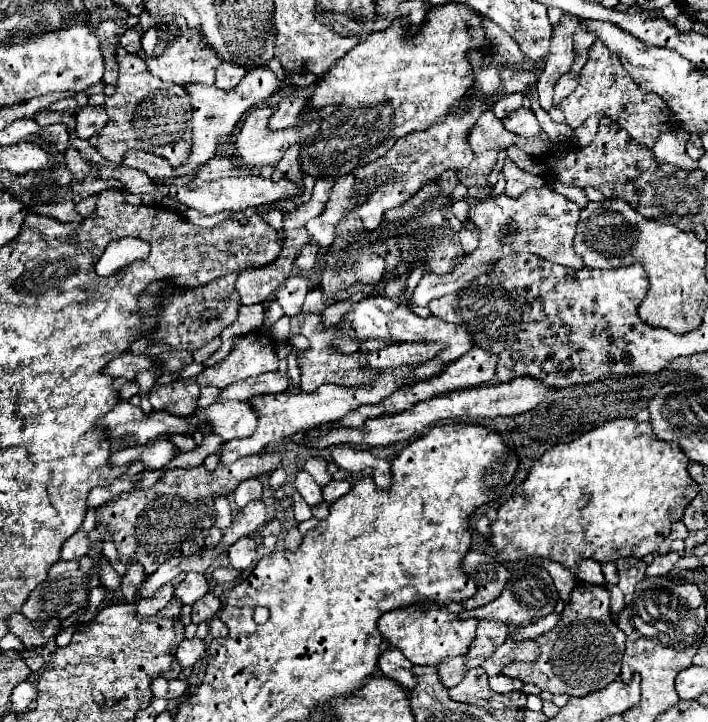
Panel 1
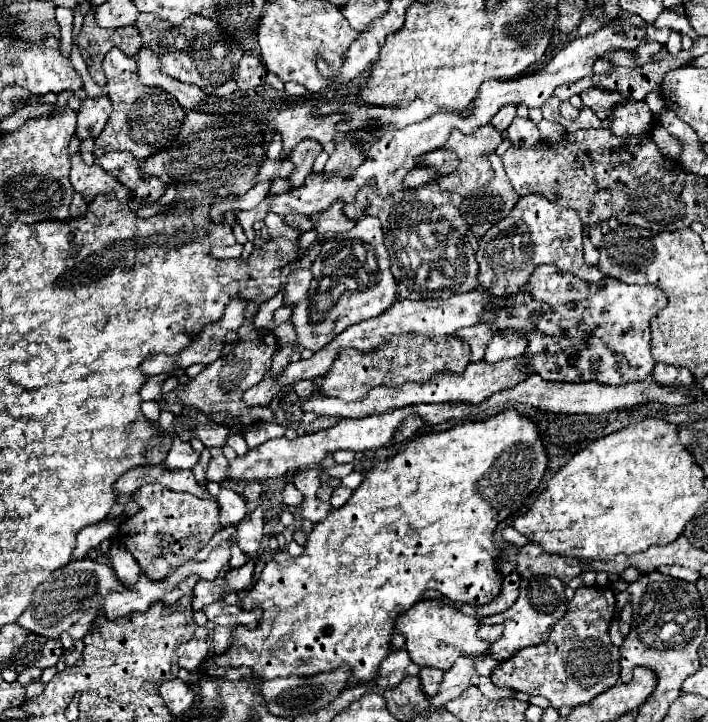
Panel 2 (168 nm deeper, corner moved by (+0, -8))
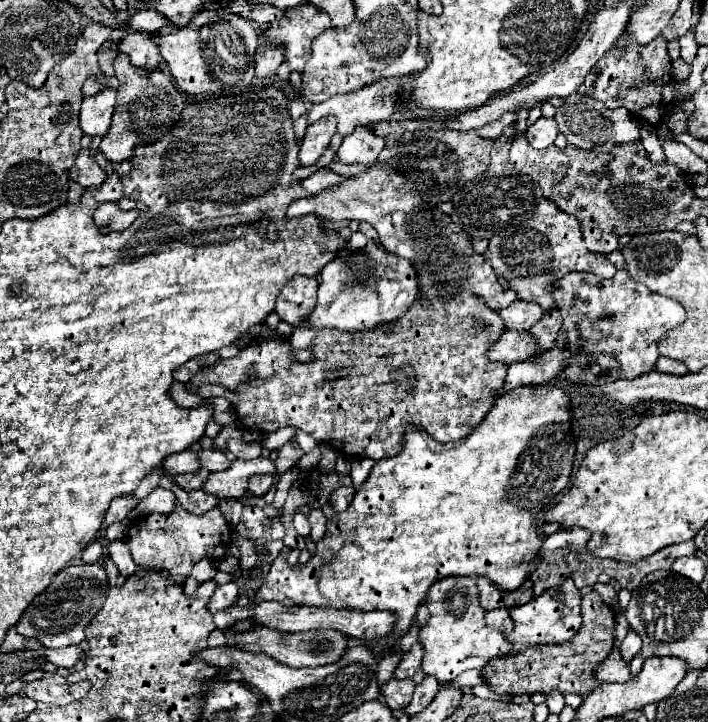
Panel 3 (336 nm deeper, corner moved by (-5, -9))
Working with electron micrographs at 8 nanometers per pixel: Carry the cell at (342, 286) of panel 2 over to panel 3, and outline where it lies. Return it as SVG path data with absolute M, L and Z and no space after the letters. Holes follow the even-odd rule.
M354 232L342 252L344 254L338 250L334 260L330 260L320 270L318 304L312 314L292 330L288 338L292 358L296 358L296 350L310 348L320 330L372 330L374 326L380 326L380 322L396 322L406 314L412 302L418 300L416 272L408 260L384 250L378 242L372 242L362 232Z

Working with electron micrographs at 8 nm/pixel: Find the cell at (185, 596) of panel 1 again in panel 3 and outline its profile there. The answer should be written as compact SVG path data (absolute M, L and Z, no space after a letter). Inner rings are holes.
M228 582L228 584L224 584L224 586L216 586L216 590L214 590L214 594L212 594L210 602L208 602L208 610L210 610L212 614L216 614L216 612L224 610L226 606L234 604L236 598L238 598L238 586L236 586L236 584Z

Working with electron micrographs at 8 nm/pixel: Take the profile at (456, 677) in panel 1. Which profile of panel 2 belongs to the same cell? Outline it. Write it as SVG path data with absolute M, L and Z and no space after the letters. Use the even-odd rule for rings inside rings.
M423 667L421 673L419 673L419 679L421 679L421 687L423 687L423 693L427 697L435 695L435 689L439 689L439 681L443 679L443 671L439 669L431 669L431 667Z

